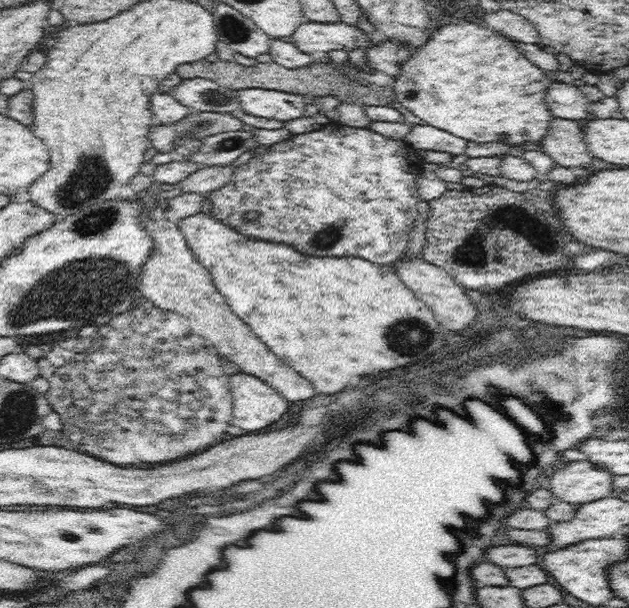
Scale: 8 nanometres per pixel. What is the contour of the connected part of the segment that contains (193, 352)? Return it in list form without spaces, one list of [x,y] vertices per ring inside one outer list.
[[[138,305],[128,312],[111,317],[110,322],[96,328],[95,335],[90,349],[81,349],[75,354],[73,362],[55,369],[49,378],[49,389],[45,394],[51,410],[57,412],[61,418],[62,431],[70,438],[70,442],[76,450],[82,450],[82,453],[118,466],[128,466],[130,464],[162,464],[162,462],[188,458],[188,456],[200,454],[212,446],[224,442],[222,436],[228,432],[228,426],[232,423],[232,395],[229,376],[222,369],[222,360],[220,360],[214,345],[202,335],[196,334],[188,326],[185,317],[172,311],[158,309],[156,306]]]

